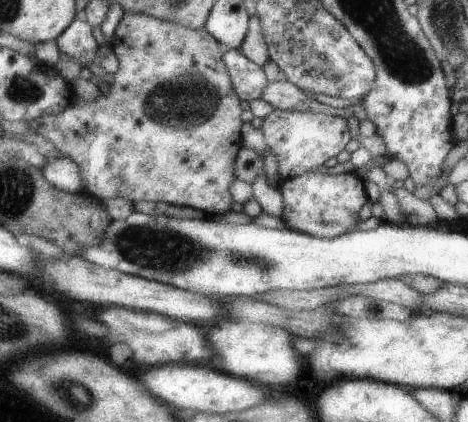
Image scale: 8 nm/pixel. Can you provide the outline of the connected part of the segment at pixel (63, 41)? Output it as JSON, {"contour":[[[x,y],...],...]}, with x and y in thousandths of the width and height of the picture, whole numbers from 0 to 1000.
{"contour":[[[169,38],[128,88],[122,102],[135,128],[162,140],[162,149],[186,159],[192,149],[209,142],[209,97],[201,88],[197,59],[186,55],[177,38]]]}

